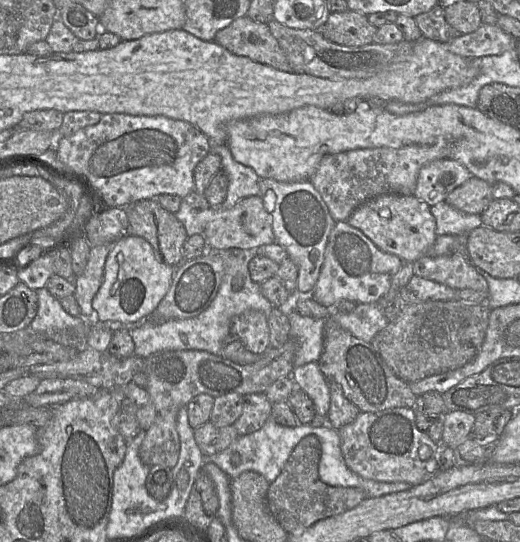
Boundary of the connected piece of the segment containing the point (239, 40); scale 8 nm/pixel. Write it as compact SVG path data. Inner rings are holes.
M247 16L238 18L219 30L214 41L235 55L248 57L281 71L292 71L266 23L253 21Z

